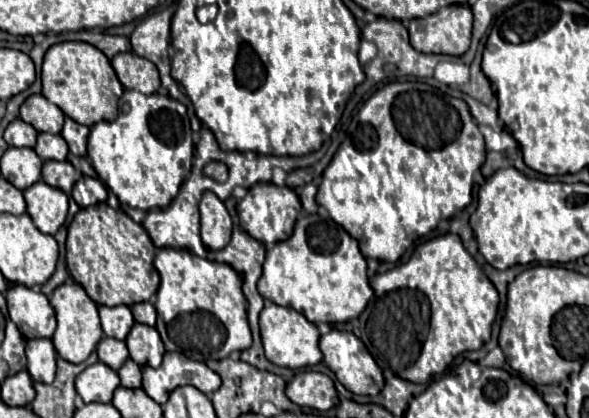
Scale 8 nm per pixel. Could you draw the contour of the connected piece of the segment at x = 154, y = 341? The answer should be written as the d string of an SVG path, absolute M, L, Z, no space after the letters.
M135 323L133 329L129 331L125 343L127 343L127 347L129 347L131 359L133 359L137 365L141 365L141 367L143 367L143 365L149 365L149 367L159 367L159 365L161 365L165 347L163 347L163 343L161 343L159 333L157 333L153 327Z

